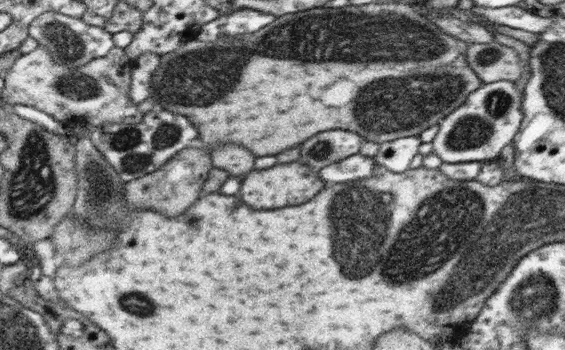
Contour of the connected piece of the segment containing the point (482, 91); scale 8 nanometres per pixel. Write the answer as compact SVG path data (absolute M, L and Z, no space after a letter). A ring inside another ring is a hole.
M502 79L482 83L466 95L458 108L437 122L435 138L431 142L432 153L447 164L492 162L494 158L500 157L502 148L514 139L522 117L521 93L516 91L512 81Z

